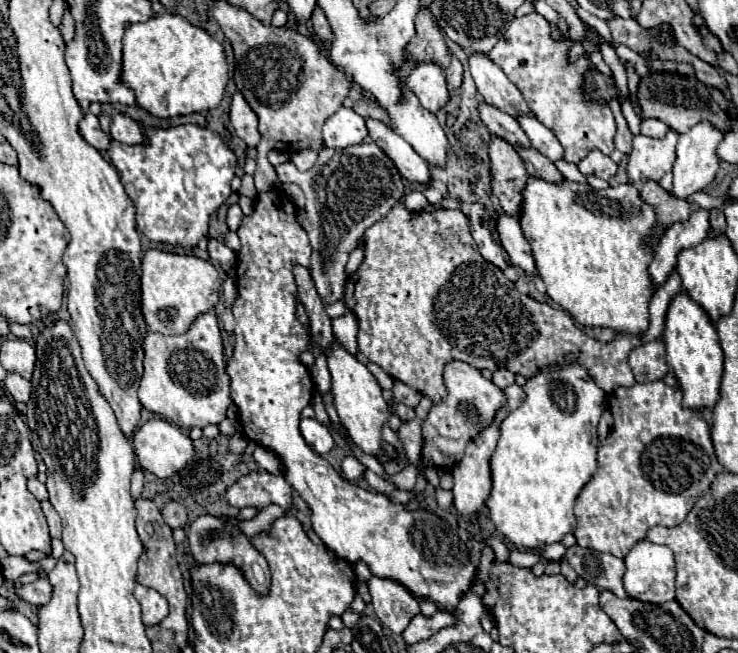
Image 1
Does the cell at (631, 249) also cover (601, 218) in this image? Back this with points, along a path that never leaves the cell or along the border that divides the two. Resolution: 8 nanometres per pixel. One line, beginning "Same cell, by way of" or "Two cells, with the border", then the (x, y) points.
Same cell, by way of (618, 234)

